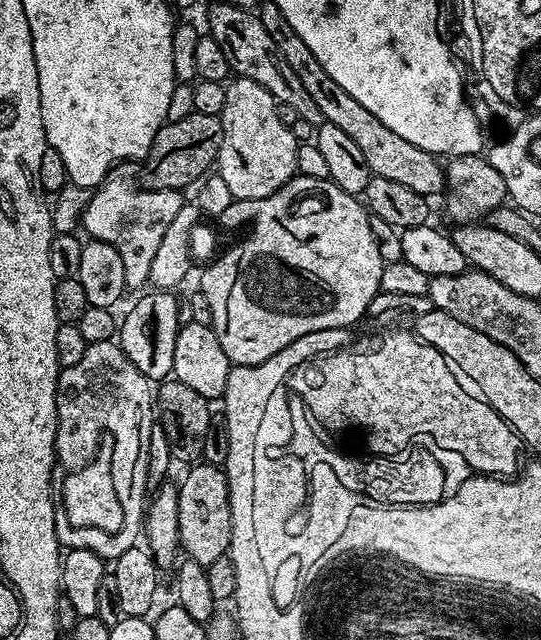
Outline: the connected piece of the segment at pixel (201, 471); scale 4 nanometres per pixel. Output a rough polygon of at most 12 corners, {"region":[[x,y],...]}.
{"region":[[224,467],[179,481],[180,551],[208,566],[231,542]]}

